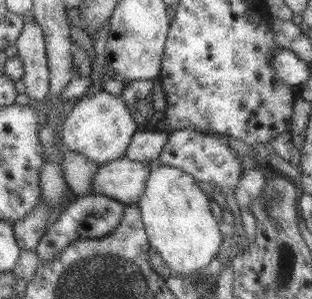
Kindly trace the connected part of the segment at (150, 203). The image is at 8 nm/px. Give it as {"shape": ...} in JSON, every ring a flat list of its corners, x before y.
{"shape":[[160,165,149,170,139,205,144,232,151,248,161,256,169,270,181,276,191,276,207,266,218,254,222,236,209,208,208,195,201,191,198,181,178,168]]}

